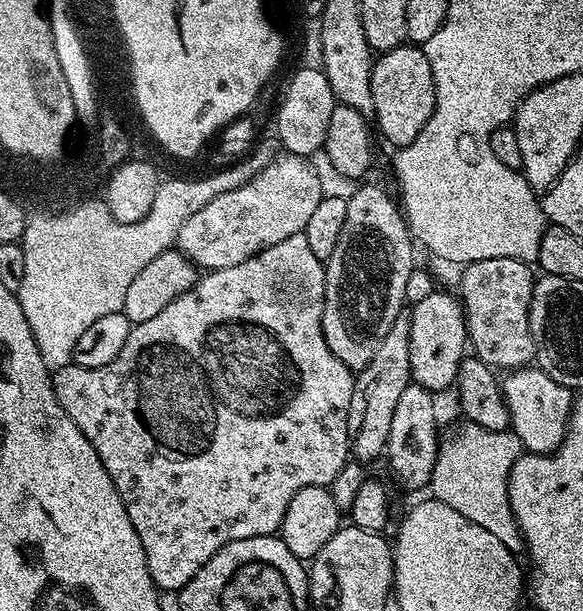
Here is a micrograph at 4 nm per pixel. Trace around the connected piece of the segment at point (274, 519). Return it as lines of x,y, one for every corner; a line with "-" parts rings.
301,232
297,235
289,235
289,239
281,239
281,243
273,243
273,247
265,247
265,251
245,259
245,263
237,263
237,267
225,267
224,269
212,269
204,272
196,280
193,288
187,293
177,295
177,299
173,299
173,303
169,303
169,307
165,307
157,315
153,315
153,319
145,319
145,323
132,325
129,339
125,339
125,347
121,351
121,355
117,359
113,359
113,363
105,363
105,367
81,367
72,363
62,365
61,368
54,370
51,382
53,383
53,391
57,395
57,403
61,403
61,407
65,407
65,415
69,415
69,419
73,419
73,423
77,423
81,435
85,435
85,439
89,439
89,443
93,443
93,451
97,451
105,471
109,471
109,479
113,479
113,487
117,487
117,491
125,503
125,511
129,511
129,523
133,523
133,531
137,531
137,539
141,539
141,547
145,547
145,563
149,567
149,575
153,579
156,589
160,591
183,589
185,583
189,583
189,579
193,579
193,575
197,575
197,571
201,571
201,567
205,567
205,563
209,563
209,559
213,559
213,555
217,551
221,551
221,547
225,547
230,541
270,537
278,534
282,530
285,510
289,507
293,495
297,495
297,491
301,491
301,487
317,487
318,485
330,487
333,479
337,479
337,471
341,471
341,467
347,465
351,448
347,420
349,419
349,403
353,399
356,374
345,363
341,363
341,359
337,355
333,355
333,351
329,349
329,343
325,343
325,335
323,334
324,307
325,265
324,262
317,259
317,255
313,255
313,250
309,248
309,239
305,239
305,235

